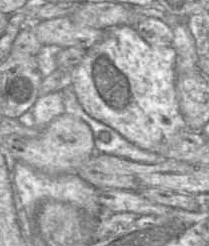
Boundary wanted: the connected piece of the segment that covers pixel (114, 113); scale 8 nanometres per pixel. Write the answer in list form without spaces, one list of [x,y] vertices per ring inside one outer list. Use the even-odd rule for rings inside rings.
[[[127,25],[112,26],[104,29],[103,38],[90,48],[86,49],[85,55],[81,62],[73,68],[71,86],[77,96],[79,103],[88,115],[110,126],[119,132],[125,139],[139,148],[155,152],[156,145],[163,137],[174,134],[180,130],[187,129],[177,99],[175,61],[176,51],[172,46],[161,48],[153,47],[138,34],[135,27]]]

